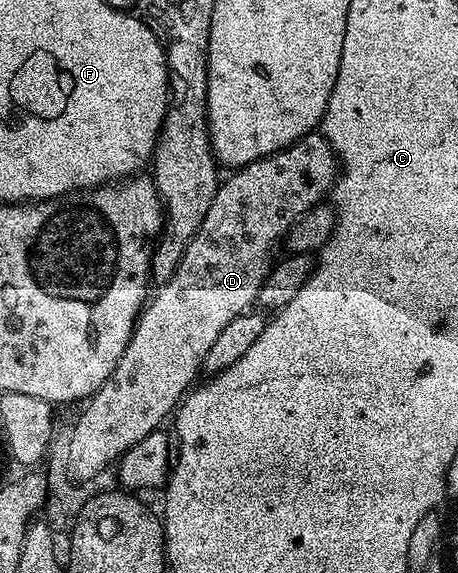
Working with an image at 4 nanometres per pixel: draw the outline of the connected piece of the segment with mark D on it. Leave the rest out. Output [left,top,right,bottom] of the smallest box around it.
[65,130,339,481]

